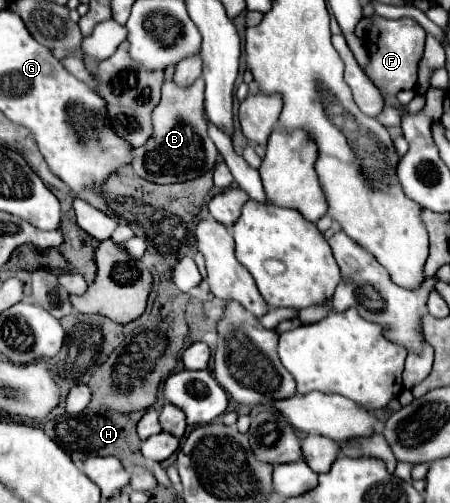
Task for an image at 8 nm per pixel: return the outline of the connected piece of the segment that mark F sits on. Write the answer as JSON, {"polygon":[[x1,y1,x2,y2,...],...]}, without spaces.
{"polygon":[[375,17,373,27,363,39,363,45,369,53,369,65,367,65,367,77,381,89,385,89,389,95,397,95,399,91,415,89,417,87,417,65,423,55,425,47,425,31,423,27,411,19,383,19]]}

